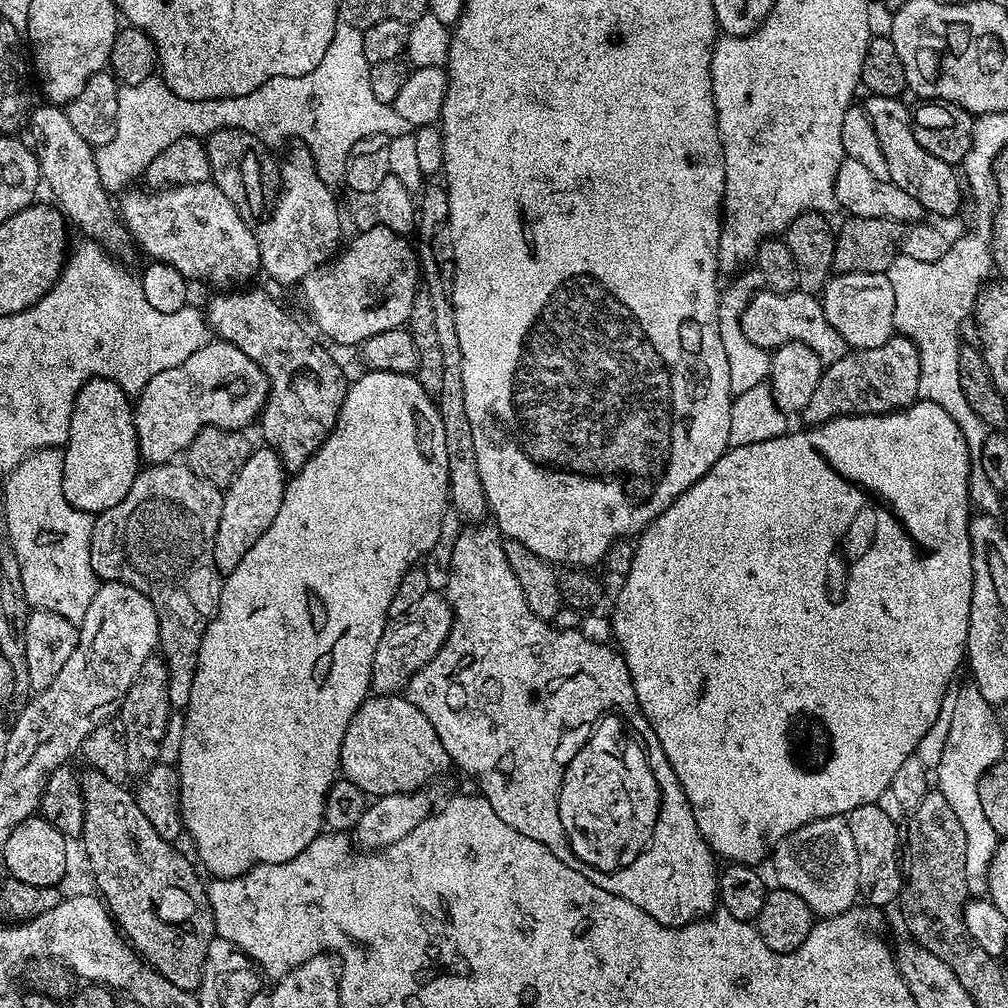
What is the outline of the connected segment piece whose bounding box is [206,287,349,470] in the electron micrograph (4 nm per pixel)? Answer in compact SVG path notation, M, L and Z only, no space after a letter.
M251 288L216 294L220 296L214 297L208 308L206 307L208 327L219 339L236 346L267 374L268 399L265 400L264 408L258 417L260 432L264 435L263 443L278 453L285 469L298 470L331 434L342 402L348 393L349 381L344 380L344 372L336 365L335 358L274 297L267 296L260 288Z

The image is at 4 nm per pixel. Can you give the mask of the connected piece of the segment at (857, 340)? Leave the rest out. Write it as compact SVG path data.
M841 272L833 275L822 289L824 316L842 334L849 349L882 346L894 334L896 303L894 286L883 272Z

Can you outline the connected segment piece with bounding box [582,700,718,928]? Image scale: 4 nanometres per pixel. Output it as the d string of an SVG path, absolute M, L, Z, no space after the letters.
M638 702L620 704L620 708L628 713L628 719L640 724L649 758L650 770L654 774L654 782L660 791L660 813L652 836L648 839L648 847L630 866L620 868L616 872L603 872L598 866L588 866L582 878L594 882L602 890L614 894L618 898L626 898L638 910L650 914L654 922L671 928L681 928L693 924L712 915L718 904L718 865L712 847L702 838L698 830L698 822L694 822L694 810L690 810L690 802L686 798L686 790L682 790L682 782L678 782L678 774L670 766L654 730L648 719L642 714Z

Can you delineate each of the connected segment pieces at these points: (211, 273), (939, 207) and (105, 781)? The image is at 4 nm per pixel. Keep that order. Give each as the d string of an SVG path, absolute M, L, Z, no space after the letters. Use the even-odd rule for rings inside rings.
M211 182L203 184L177 184L175 186L164 186L159 190L144 190L148 192L131 192L132 190L125 191L118 200L118 211L125 224L128 225L128 231L132 234L132 239L137 245L145 252L146 255L152 256L153 261L161 264L169 264L178 270L178 274L182 274L184 279L189 282L201 280L204 284L217 284L217 289L228 290L233 286L244 286L249 283L248 279L251 278L255 272L261 271L260 266L260 242L254 228L251 228L246 221L243 220L241 209L236 207L234 202L230 202L230 198L226 198L226 194L222 194L222 190L218 190L218 186Z
M869 95L867 99L868 101L863 101L862 107L868 116L868 121L872 123L872 132L876 136L882 155L886 158L888 179L892 183L902 186L902 190L906 190L906 194L910 194L913 198L918 198L918 202L922 202L925 213L932 215L933 212L936 216L954 215L960 208L960 188L962 192L962 180L957 169L951 164L942 162L942 158L934 158L934 154L930 154L926 150L922 150L922 146L918 146L918 142L912 133L910 108L909 105L903 104L905 102L903 99L894 96L873 95Z
M85 767L83 771L78 776L84 803L82 843L88 868L96 879L95 891L102 897L112 919L133 949L157 972L174 982L181 992L195 993L200 986L200 971L206 962L206 950L210 950L210 942L216 936L208 890L205 881L200 881L201 873L197 865L191 859L188 861L176 849L175 843L163 840L158 830L150 826L135 795L129 789L127 792L121 781L106 778L90 767Z

